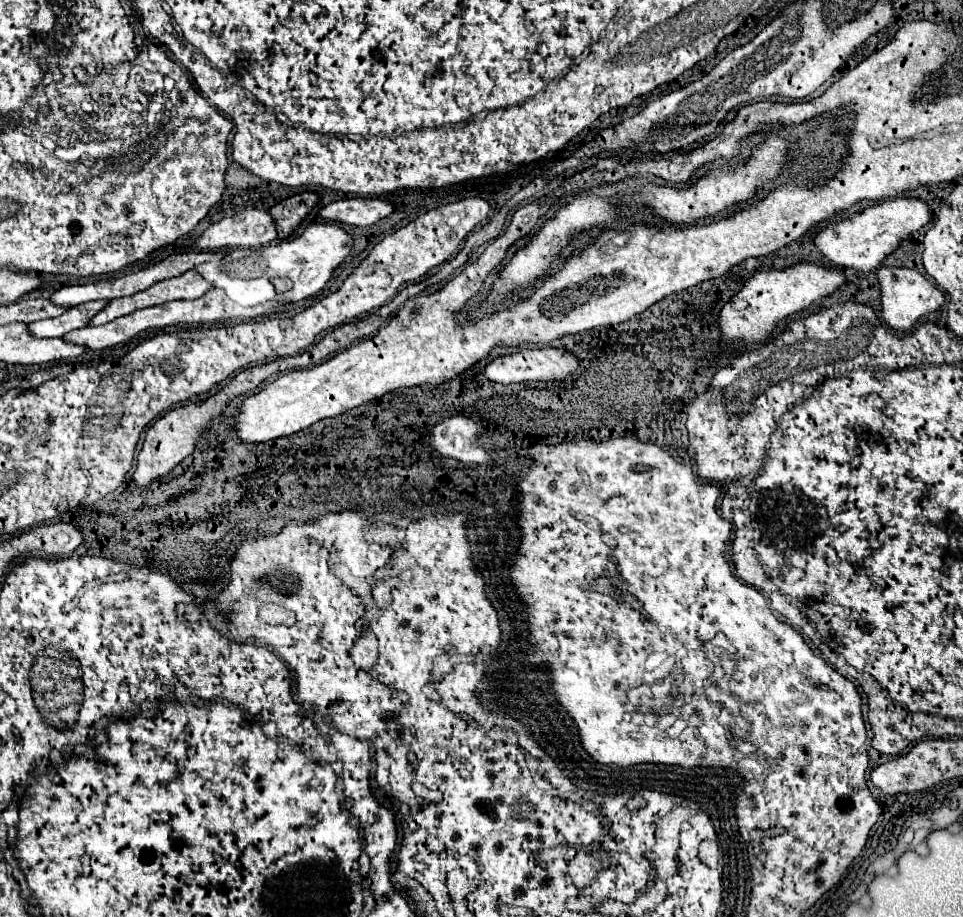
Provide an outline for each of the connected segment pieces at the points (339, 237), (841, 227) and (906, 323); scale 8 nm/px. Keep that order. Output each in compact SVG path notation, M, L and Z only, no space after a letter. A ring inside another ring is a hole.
M312 223L304 227L300 237L282 239L276 245L266 245L254 251L234 249L226 253L224 259L202 263L200 267L194 267L194 271L200 271L200 275L212 283L212 287L222 289L234 303L264 305L272 301L290 305L324 289L332 271L344 261L350 249L352 237L338 223ZM278 277L286 277L286 281L290 281L286 293L276 291L274 279Z
M894 197L878 205L866 207L860 215L852 219L844 219L826 227L814 237L814 245L822 253L822 257L832 265L870 271L870 269L878 269L880 261L886 255L890 255L904 237L908 237L912 231L922 229L928 221L930 221L930 211L924 201L914 197Z
M882 266L877 270L877 278L880 285L880 317L894 331L908 333L922 315L938 311L944 305L944 293L914 269Z

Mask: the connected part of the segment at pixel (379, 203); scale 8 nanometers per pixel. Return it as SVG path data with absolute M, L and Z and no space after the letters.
M352 197L352 199L340 199L334 203L324 205L318 215L326 221L338 221L346 225L372 225L378 219L384 219L394 211L392 203L386 199L374 199L374 197Z

